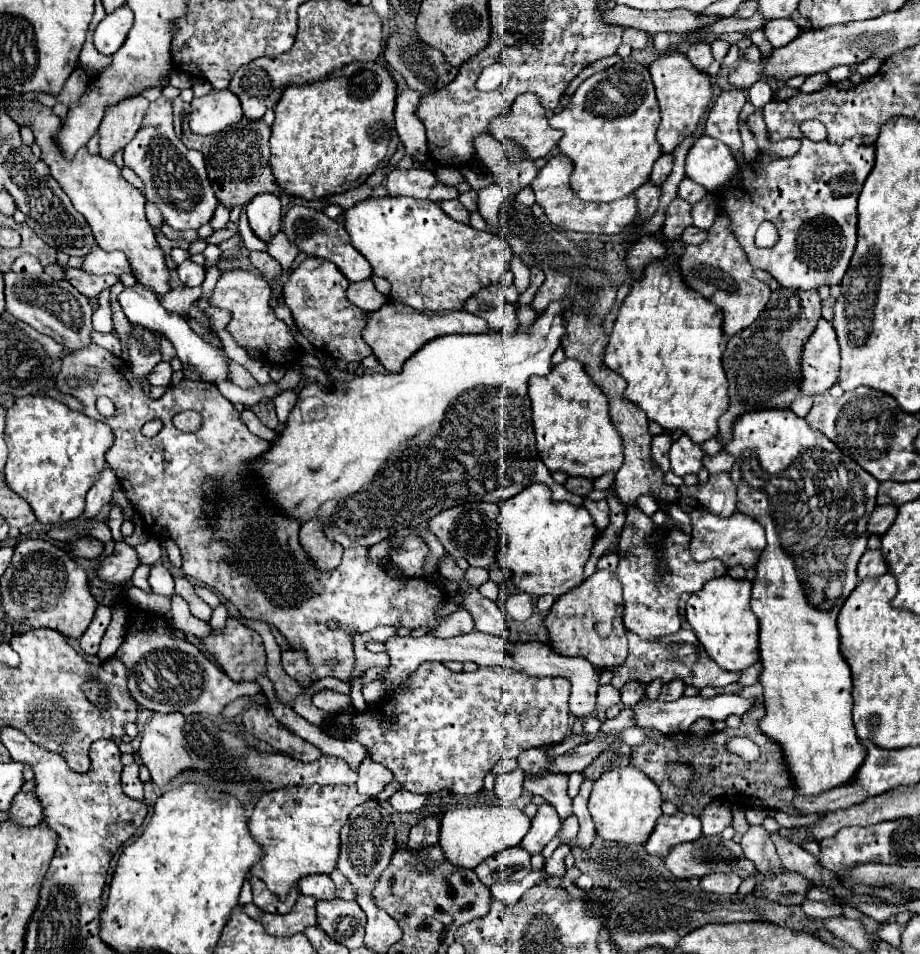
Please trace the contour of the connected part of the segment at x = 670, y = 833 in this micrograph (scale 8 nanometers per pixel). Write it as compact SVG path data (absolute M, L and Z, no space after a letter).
M678 812L674 816L662 816L656 822L654 832L646 840L644 848L648 854L664 858L668 848L680 842L690 842L702 836L702 822L694 814Z

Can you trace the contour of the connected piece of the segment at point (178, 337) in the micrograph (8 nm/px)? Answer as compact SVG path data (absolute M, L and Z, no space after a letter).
M136 284L134 288L126 288L126 290L118 296L118 302L120 302L124 314L128 316L128 320L130 320L132 324L138 324L138 326L144 326L144 328L148 328L148 330L154 330L154 332L162 334L166 340L172 342L172 346L176 348L176 354L178 354L178 358L180 358L180 362L182 362L182 368L184 368L186 378L204 380L204 382L212 382L212 384L218 384L218 382L228 380L228 356L224 354L224 350L208 344L202 336L198 336L198 334L188 326L188 322L184 320L184 316L174 314L174 312L168 312L168 310L158 302L158 296L152 294L150 288L142 286L142 284Z

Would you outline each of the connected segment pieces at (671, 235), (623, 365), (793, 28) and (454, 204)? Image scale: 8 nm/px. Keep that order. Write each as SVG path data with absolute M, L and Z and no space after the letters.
M674 198L668 206L668 216L664 222L664 234L668 240L680 240L684 228L692 226L692 206L682 198Z
M654 260L644 266L642 276L634 280L632 290L620 304L614 320L610 342L606 346L604 364L624 376L628 382L624 396L638 404L646 416L658 422L664 430L684 430L696 444L718 434L718 420L728 410L728 382L722 368L722 354L726 350L726 336L722 330L720 308L696 290L692 290L678 268L678 262Z
M776 18L776 20L766 22L764 34L766 34L768 42L774 48L778 48L778 46L786 46L788 42L792 42L796 38L796 34L800 34L800 28L790 18Z
M444 200L440 202L440 208L454 220L468 224L468 210L458 202L458 200Z

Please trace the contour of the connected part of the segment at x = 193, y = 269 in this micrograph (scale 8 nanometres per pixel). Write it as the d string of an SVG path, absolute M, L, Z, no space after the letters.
M190 258L186 262L182 262L176 268L176 272L178 272L178 278L182 280L182 284L186 284L186 286L200 286L204 282L204 266L198 266Z

